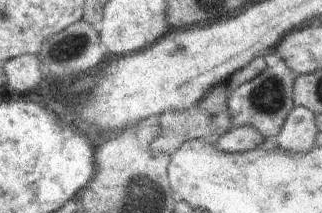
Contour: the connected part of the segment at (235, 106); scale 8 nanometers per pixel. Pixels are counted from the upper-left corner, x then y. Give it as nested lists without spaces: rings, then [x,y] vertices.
[[[279,60],[276,65],[267,67],[258,77],[244,83],[242,87],[228,93],[228,113],[232,127],[250,125],[254,127],[262,137],[279,136],[288,113],[295,107],[293,105],[293,86],[296,74],[292,72],[286,63]]]

